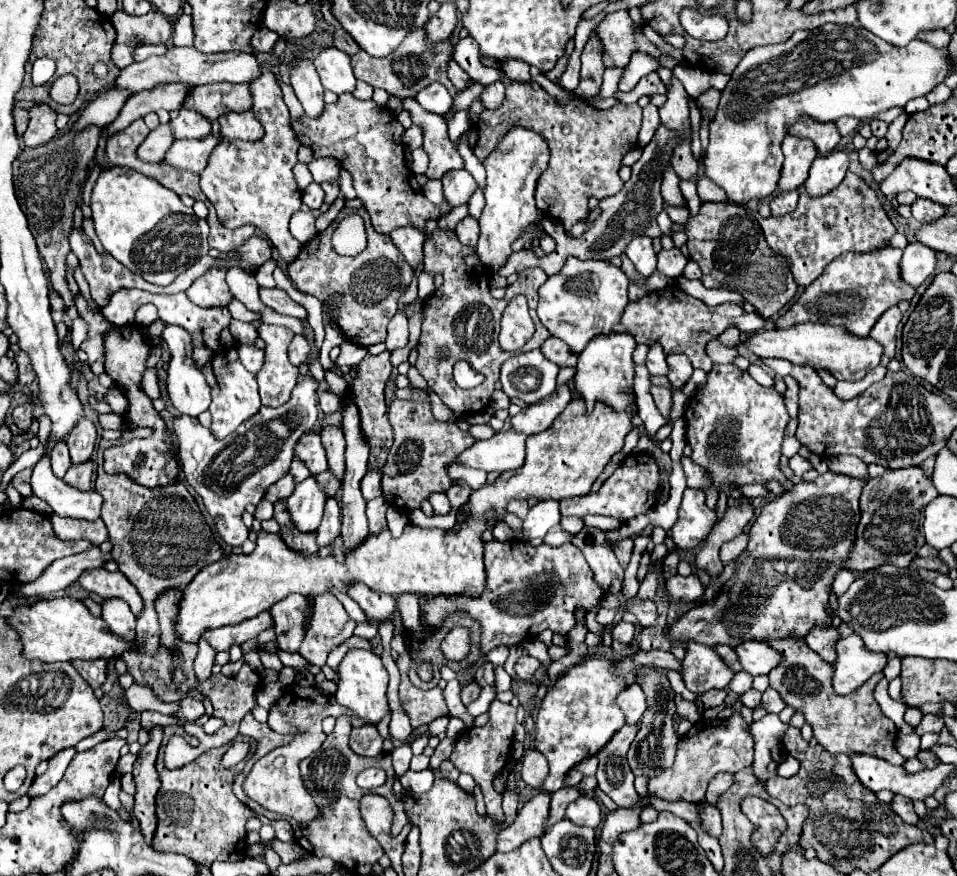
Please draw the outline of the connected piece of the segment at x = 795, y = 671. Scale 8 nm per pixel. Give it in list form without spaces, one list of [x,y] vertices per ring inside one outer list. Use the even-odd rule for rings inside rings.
[[[769,638],[765,640],[765,644],[769,644],[783,656],[779,666],[769,674],[771,686],[781,694],[787,706],[805,714],[805,722],[813,728],[813,736],[829,754],[865,752],[881,756],[883,760],[899,766],[905,762],[905,758],[899,756],[895,750],[895,724],[881,712],[873,696],[879,674],[873,674],[857,692],[849,696],[839,696],[833,692],[831,686],[831,666],[821,660],[821,656],[817,656],[803,638]]]

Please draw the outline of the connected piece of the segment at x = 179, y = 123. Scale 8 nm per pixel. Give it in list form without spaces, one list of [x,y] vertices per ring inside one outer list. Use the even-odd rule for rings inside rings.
[[[183,108],[179,110],[179,116],[169,122],[173,138],[193,138],[193,140],[203,140],[211,134],[211,124],[209,120],[197,116],[195,112],[185,112]]]

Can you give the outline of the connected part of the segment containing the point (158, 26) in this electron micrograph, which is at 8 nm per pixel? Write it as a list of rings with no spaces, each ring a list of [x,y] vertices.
[[[123,10],[111,16],[117,28],[117,44],[113,46],[111,60],[119,68],[133,64],[133,50],[137,44],[167,44],[173,36],[173,26],[165,14],[151,10],[145,16],[129,16]]]

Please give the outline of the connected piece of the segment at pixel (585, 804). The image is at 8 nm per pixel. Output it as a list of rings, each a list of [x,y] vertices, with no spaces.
[[[581,796],[567,806],[567,820],[571,820],[577,826],[597,828],[601,822],[599,804],[591,796]]]

